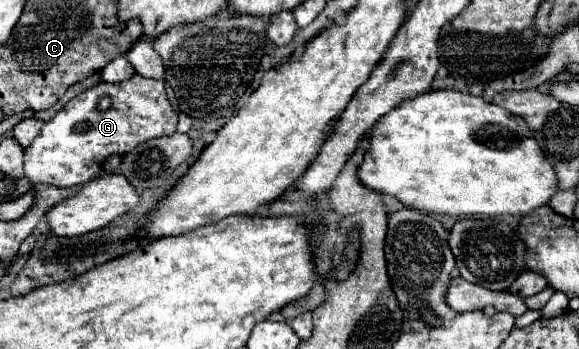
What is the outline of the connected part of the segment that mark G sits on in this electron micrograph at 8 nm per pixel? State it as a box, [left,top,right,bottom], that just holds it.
[24,75,178,187]

